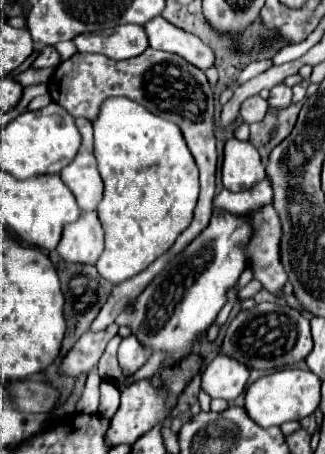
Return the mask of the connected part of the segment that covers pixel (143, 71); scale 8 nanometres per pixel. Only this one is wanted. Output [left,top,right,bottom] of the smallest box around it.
[48,48,218,332]

